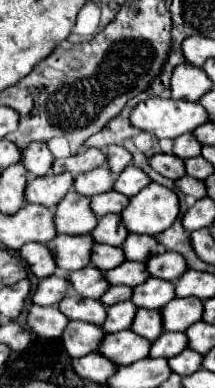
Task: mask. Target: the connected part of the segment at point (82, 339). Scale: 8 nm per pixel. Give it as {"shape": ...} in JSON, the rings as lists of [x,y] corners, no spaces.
{"shape":[[[70,322],[62,334],[62,342],[72,358],[80,358],[84,354],[96,352],[100,334],[106,334],[102,326],[92,326],[90,322]]]}

